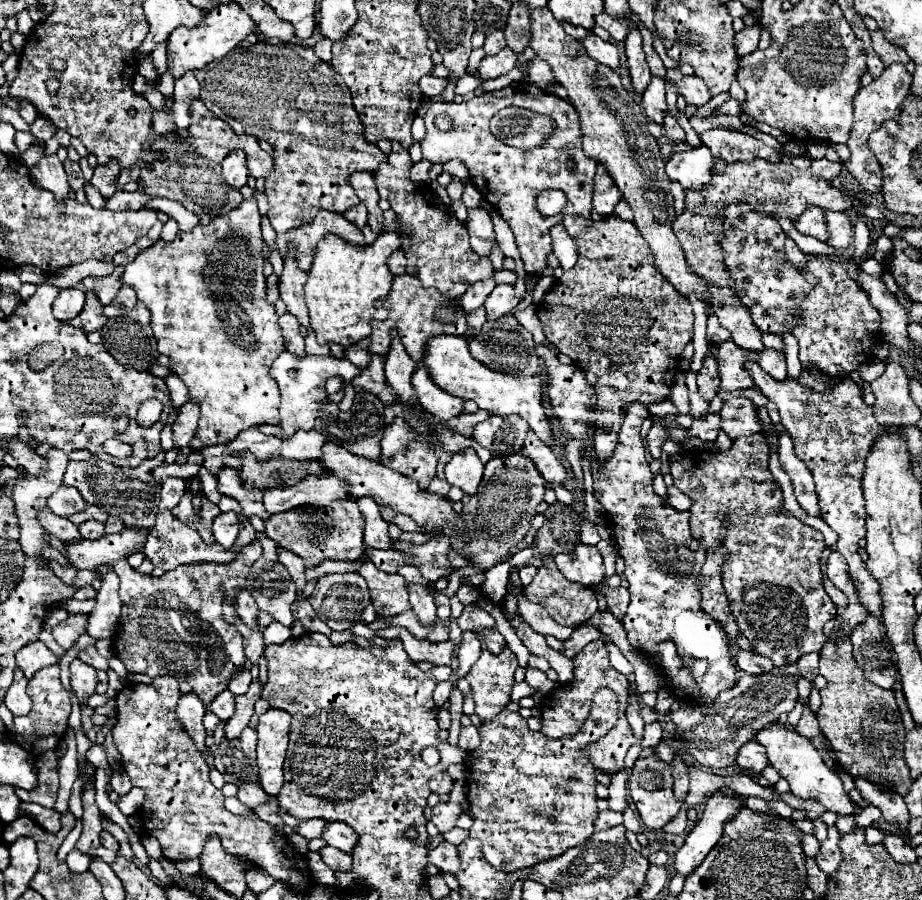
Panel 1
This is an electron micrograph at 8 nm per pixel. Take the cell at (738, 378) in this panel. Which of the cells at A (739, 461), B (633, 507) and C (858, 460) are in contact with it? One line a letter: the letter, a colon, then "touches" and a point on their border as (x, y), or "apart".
A: apart
B: apart
C: touches (747, 371)

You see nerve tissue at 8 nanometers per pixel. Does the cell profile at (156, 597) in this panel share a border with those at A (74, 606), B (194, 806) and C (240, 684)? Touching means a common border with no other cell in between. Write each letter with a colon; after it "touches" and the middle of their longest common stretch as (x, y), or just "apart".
A: apart
B: touches (168, 674)
C: touches (232, 676)

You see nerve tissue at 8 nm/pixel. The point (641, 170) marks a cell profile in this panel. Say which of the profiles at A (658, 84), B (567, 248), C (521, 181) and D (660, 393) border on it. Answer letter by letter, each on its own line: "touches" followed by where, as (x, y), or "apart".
A: touches (643, 110)
B: apart
C: touches (581, 133)
D: touches (654, 264)

